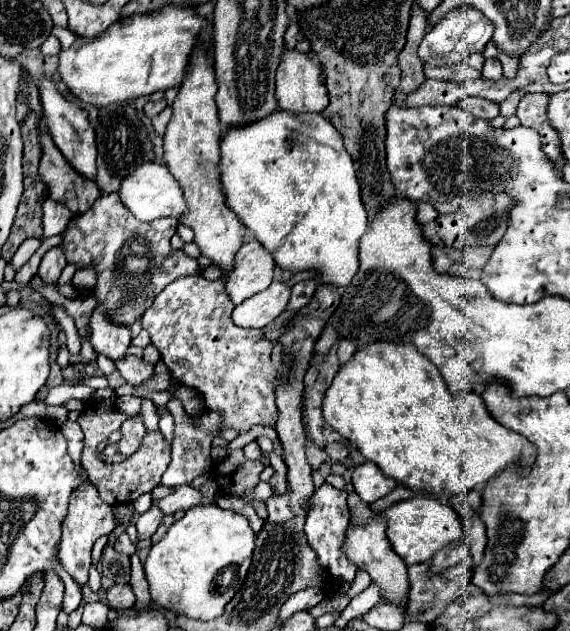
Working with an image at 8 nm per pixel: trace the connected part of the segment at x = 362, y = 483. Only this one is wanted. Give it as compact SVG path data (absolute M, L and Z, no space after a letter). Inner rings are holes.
M365 462L361 466L355 466L353 486L363 502L373 504L379 498L391 494L393 488L397 486L397 482L393 478L385 476L373 462Z

